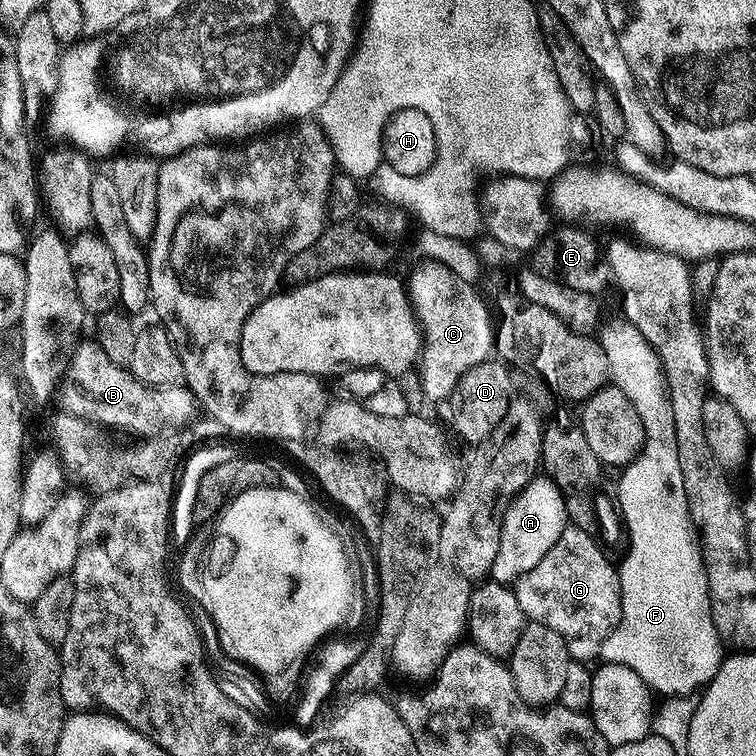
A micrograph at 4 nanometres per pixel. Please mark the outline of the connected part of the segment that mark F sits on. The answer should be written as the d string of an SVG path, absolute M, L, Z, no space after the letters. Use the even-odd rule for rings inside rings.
M620 332L606 340L608 367L615 387L624 391L634 410L638 410L638 418L642 418L644 447L635 460L619 473L620 481L614 491L614 500L626 529L628 553L624 561L618 564L622 598L620 621L606 642L602 642L599 659L610 664L630 666L630 670L637 672L653 693L661 697L687 696L703 689L714 678L722 659L722 641L712 621L708 575L700 553L700 537L687 509L666 372L654 349L638 334L628 332Z

